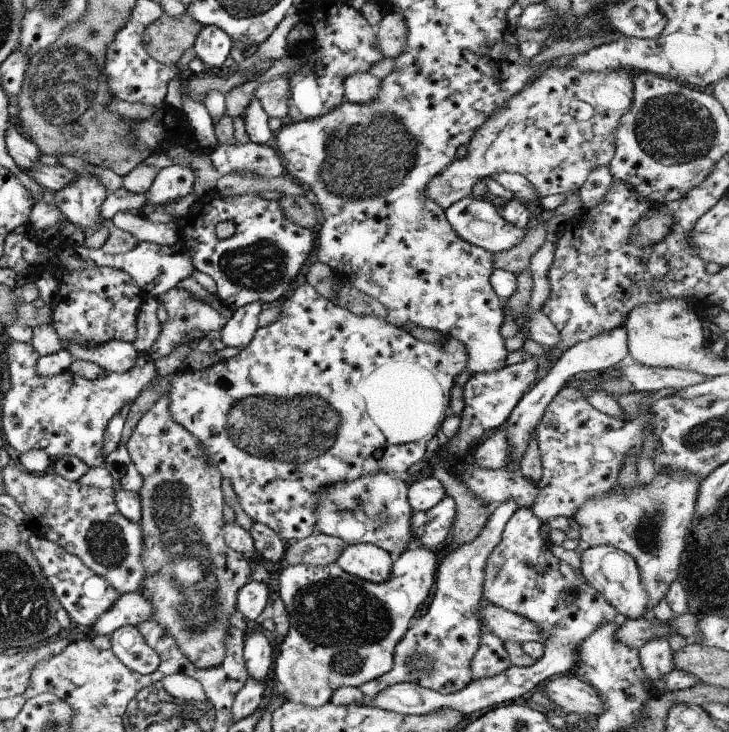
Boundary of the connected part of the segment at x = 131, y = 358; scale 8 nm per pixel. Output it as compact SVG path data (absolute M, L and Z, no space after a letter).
M62 341L62 346L74 359L94 362L108 373L122 374L130 371L140 355L132 343L123 341L110 341L93 347L81 347L73 341Z

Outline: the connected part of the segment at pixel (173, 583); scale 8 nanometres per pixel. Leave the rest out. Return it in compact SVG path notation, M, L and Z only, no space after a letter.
M163 395L144 413L125 446L143 478L138 494L145 580L138 593L151 602L151 618L177 642L191 663L198 669L217 667L225 657L225 636L232 626L231 616L237 611L238 591L250 582L252 570L249 558L232 550L223 537L224 478L215 468L215 462L203 453L199 440L170 416L168 395Z

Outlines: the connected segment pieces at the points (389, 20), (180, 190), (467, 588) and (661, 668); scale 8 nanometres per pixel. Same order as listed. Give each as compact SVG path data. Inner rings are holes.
M398 9L385 12L375 29L383 56L395 59L407 41L407 22L403 14Z
M173 164L158 171L149 188L144 211L162 207L175 198L194 192L194 181L199 179L198 170L195 169L189 165Z
M513 499L492 508L492 514L482 532L471 543L441 554L437 579L424 616L406 631L404 638L395 646L392 668L359 689L366 702L389 686L418 680L423 686L443 694L461 691L471 683L471 660L477 653L481 641L482 624L477 617L483 599L485 566L490 553L501 543L506 523L520 508ZM421 650L431 659L431 668L437 673L435 678L420 680L413 673L411 659Z
M663 638L652 639L639 648L638 657L644 673L652 681L656 690L661 691L660 694L672 693L672 690L666 688L664 678L675 669L673 653L669 642Z

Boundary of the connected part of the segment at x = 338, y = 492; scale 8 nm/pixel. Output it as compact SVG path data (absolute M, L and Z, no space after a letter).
M385 471L366 475L352 482L339 482L323 487L317 503L316 532L340 537L349 545L372 543L383 548L395 561L414 536L411 518L414 513L407 492L408 481L398 479Z

